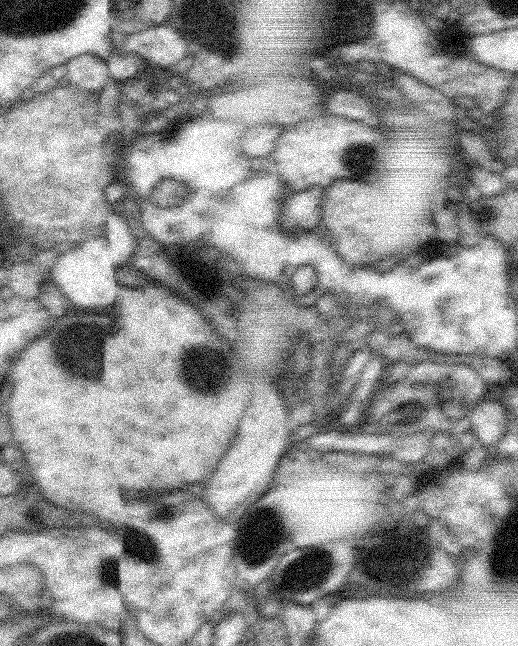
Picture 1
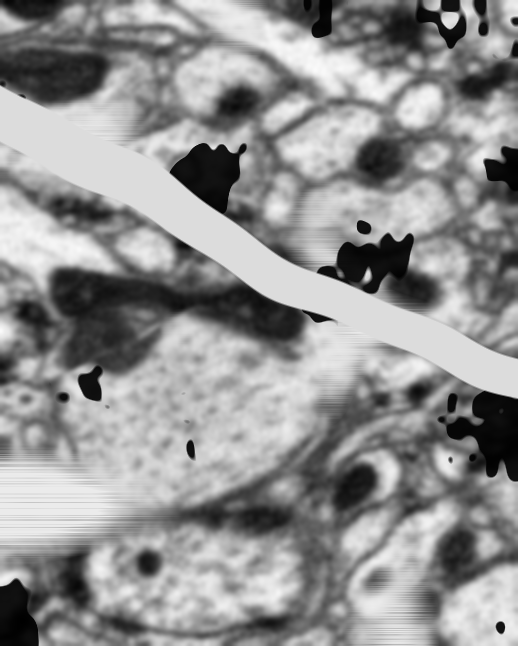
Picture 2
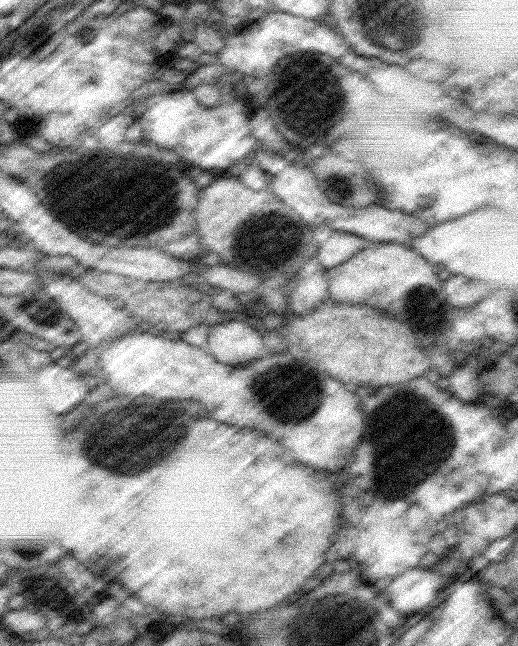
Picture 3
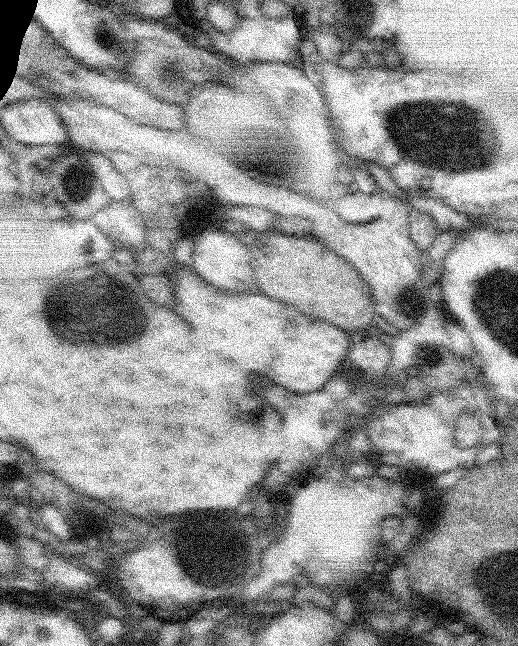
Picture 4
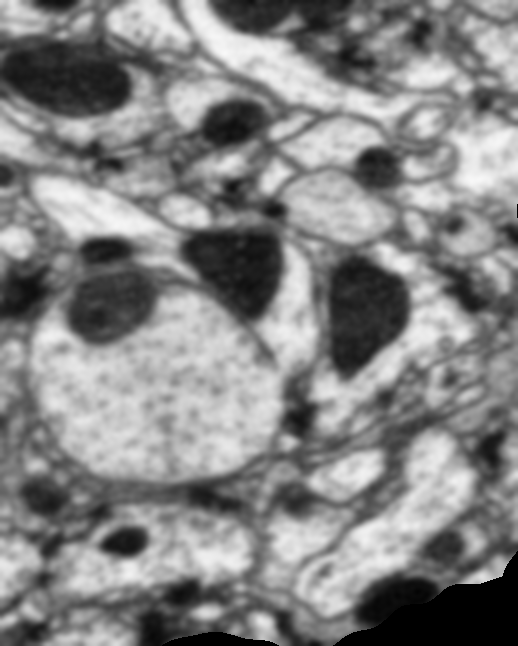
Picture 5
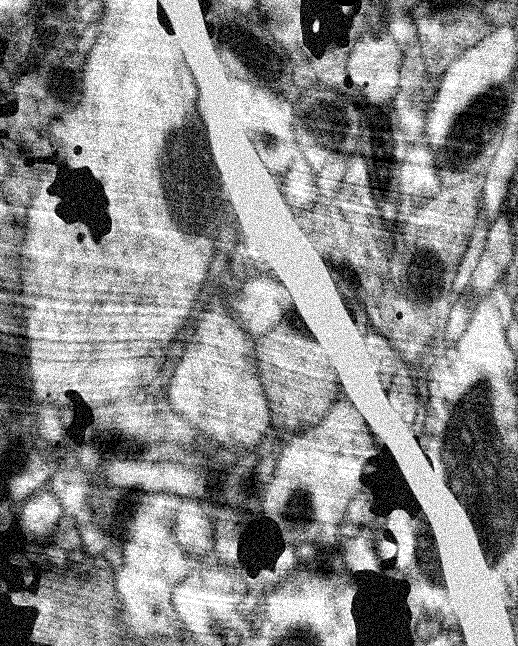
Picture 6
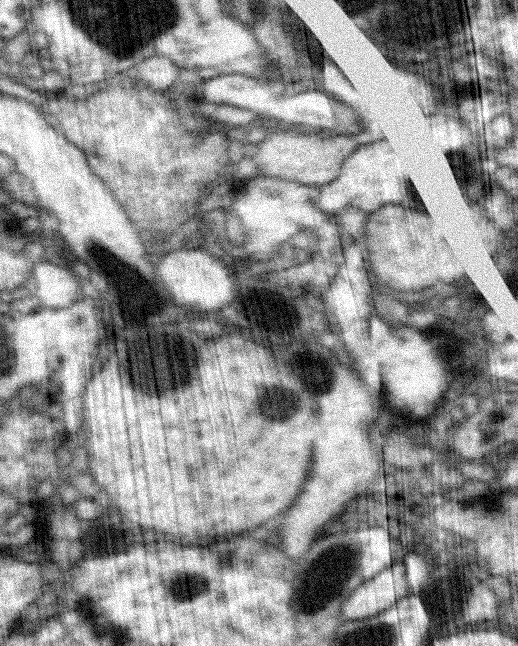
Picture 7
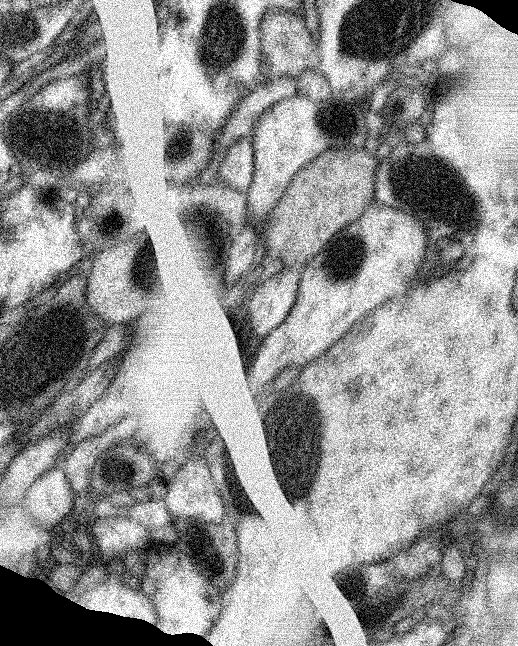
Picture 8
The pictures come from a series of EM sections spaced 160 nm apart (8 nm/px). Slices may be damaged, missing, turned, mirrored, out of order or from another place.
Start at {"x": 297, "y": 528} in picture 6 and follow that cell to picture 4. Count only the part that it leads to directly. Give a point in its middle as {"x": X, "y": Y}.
{"x": 389, "y": 253}

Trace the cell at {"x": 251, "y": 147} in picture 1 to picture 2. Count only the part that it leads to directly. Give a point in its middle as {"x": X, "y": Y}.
{"x": 283, "y": 114}

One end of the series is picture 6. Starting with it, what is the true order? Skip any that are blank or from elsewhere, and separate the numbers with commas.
6, 4, 8, 3, 5, 2, 7, 1

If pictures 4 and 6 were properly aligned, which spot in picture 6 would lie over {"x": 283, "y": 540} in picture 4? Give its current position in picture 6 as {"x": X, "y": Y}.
{"x": 22, "y": 452}

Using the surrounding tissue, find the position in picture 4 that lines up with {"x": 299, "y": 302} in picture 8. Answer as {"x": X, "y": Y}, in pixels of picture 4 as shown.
{"x": 217, "y": 282}

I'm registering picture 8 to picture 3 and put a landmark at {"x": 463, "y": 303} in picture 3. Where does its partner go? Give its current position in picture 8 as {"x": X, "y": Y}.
{"x": 335, "y": 86}

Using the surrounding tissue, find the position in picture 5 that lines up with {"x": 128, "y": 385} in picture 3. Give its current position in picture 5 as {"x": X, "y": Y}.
{"x": 98, "y": 249}

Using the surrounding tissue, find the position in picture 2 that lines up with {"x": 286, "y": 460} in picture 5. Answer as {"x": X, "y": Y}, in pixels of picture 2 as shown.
{"x": 337, "y": 445}

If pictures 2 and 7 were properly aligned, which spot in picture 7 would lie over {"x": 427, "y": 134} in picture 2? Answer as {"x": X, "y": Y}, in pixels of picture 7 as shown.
{"x": 505, "y": 162}

